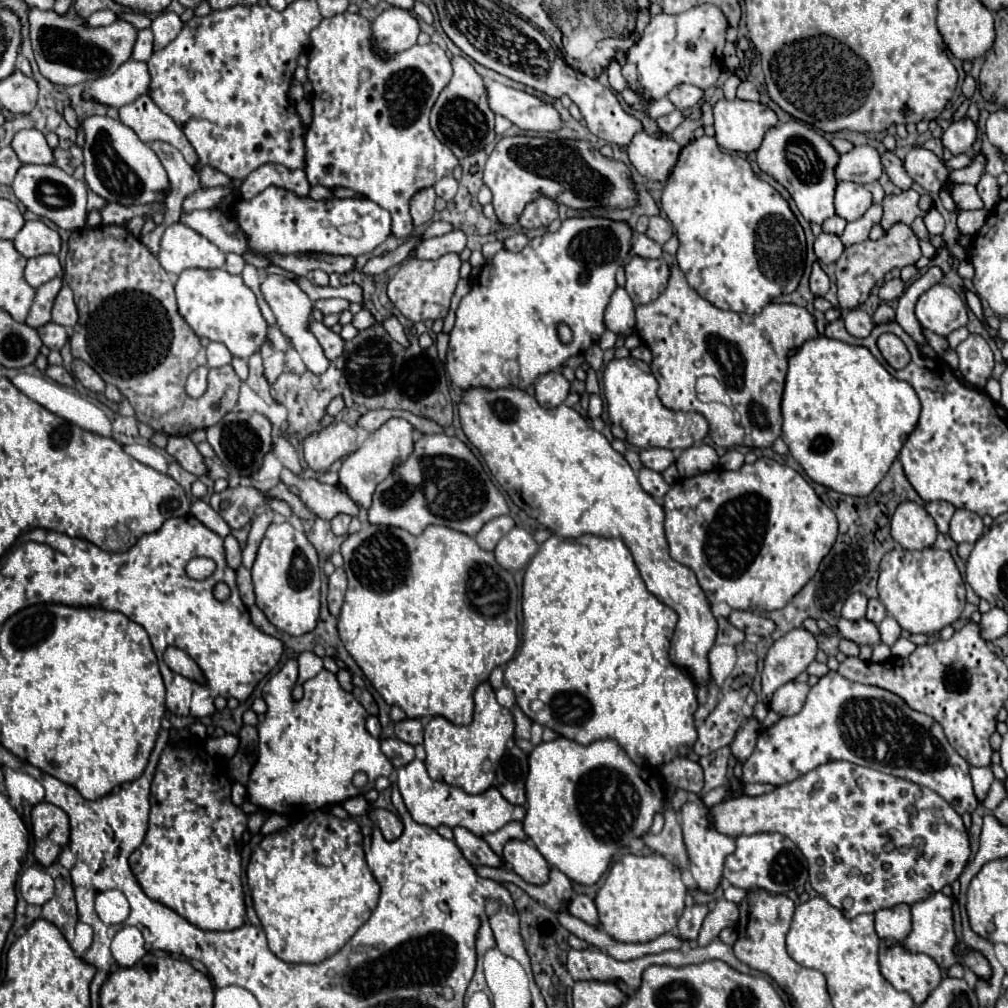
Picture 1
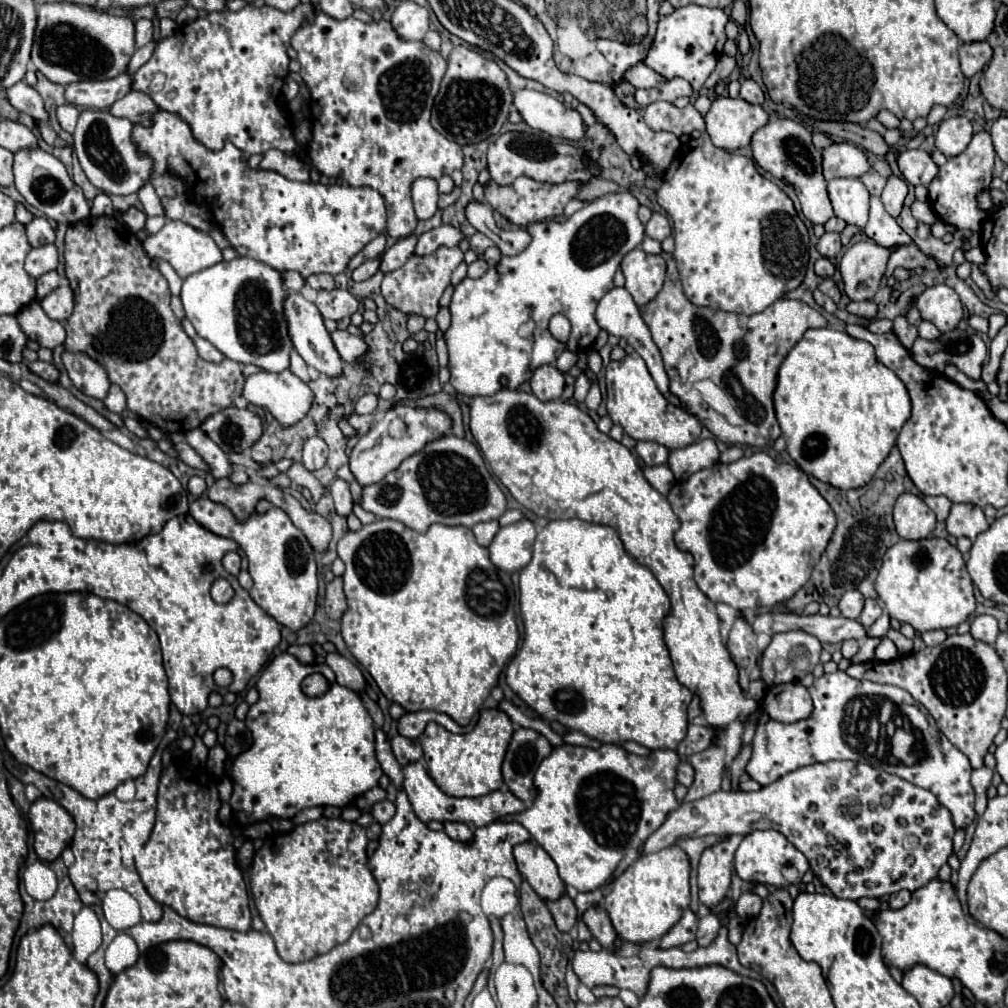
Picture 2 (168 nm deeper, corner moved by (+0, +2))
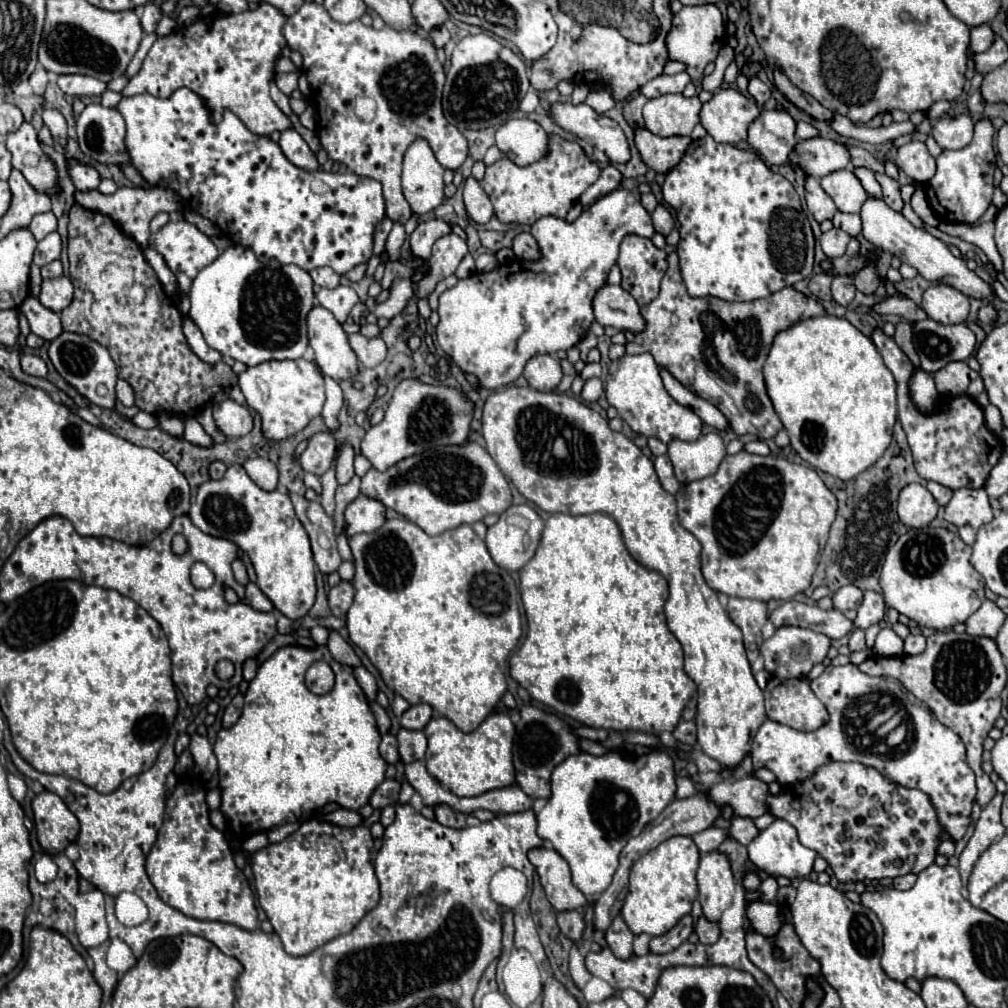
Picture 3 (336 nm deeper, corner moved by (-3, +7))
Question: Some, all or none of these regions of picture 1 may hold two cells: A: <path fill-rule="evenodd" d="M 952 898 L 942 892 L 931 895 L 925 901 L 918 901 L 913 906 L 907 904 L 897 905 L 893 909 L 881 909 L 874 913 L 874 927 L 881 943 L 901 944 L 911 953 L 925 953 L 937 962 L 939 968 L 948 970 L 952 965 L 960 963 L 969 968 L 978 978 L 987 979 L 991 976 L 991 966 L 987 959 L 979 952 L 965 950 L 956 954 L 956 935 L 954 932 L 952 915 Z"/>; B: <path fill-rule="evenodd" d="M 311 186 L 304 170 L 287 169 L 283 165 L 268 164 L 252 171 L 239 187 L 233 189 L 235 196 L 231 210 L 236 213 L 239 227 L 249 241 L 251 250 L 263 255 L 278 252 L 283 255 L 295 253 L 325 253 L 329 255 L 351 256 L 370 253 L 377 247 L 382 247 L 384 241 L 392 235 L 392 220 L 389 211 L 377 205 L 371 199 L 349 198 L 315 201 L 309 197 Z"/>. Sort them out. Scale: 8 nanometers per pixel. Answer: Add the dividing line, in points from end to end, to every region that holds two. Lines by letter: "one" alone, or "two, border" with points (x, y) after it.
A: two, border (910, 906), (911, 928), (909, 933), (899, 943)
B: two, border (308, 196), (298, 196), (290, 190), (272, 185), (248, 200), (235, 198)

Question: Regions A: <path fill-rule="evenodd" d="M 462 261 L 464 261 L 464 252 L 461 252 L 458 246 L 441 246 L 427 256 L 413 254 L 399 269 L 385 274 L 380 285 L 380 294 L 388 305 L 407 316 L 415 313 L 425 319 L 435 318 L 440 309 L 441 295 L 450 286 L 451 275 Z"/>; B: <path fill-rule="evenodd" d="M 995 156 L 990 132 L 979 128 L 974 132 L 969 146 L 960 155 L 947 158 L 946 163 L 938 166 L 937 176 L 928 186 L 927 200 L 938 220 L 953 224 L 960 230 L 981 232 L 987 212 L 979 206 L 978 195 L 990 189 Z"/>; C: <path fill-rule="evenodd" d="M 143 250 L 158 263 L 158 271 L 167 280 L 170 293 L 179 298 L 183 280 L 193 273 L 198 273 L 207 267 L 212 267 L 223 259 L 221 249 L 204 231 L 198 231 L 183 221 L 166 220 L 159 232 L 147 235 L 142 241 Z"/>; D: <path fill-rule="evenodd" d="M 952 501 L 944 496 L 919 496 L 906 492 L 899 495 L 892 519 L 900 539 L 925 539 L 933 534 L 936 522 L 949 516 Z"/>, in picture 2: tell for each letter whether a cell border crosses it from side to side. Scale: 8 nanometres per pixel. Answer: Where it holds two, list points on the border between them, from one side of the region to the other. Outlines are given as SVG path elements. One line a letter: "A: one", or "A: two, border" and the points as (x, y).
A: one
B: one
C: two, border (155, 259), (158, 258), (165, 261), (182, 280)
D: two, border (922, 496), (921, 498), (934, 512), (936, 521)

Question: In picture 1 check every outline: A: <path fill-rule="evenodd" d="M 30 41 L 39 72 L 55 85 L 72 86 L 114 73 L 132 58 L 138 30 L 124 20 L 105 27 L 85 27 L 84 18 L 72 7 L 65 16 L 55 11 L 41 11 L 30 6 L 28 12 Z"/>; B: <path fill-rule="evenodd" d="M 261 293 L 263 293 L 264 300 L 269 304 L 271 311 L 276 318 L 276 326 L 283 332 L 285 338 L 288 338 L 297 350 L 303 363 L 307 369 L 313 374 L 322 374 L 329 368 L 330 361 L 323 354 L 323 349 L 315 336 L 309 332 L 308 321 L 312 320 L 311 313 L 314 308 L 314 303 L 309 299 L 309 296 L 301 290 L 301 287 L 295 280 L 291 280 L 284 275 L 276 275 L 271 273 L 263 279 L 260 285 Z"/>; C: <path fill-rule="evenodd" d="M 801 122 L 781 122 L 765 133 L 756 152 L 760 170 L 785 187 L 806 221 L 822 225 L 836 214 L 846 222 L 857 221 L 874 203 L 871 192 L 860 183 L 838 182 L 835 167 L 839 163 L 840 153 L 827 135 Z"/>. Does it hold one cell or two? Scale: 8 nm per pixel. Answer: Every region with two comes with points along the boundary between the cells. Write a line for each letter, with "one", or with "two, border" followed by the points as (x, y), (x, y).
A: one
B: one
C: two, border (837, 181), (833, 195), (835, 214)

